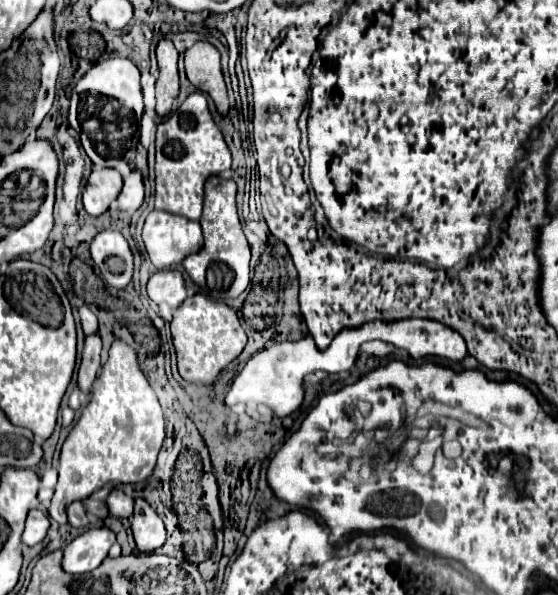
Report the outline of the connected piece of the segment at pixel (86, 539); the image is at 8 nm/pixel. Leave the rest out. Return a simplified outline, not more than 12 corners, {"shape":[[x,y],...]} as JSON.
{"shape":[[90,528],[64,548],[62,568],[92,572],[116,534]]}

